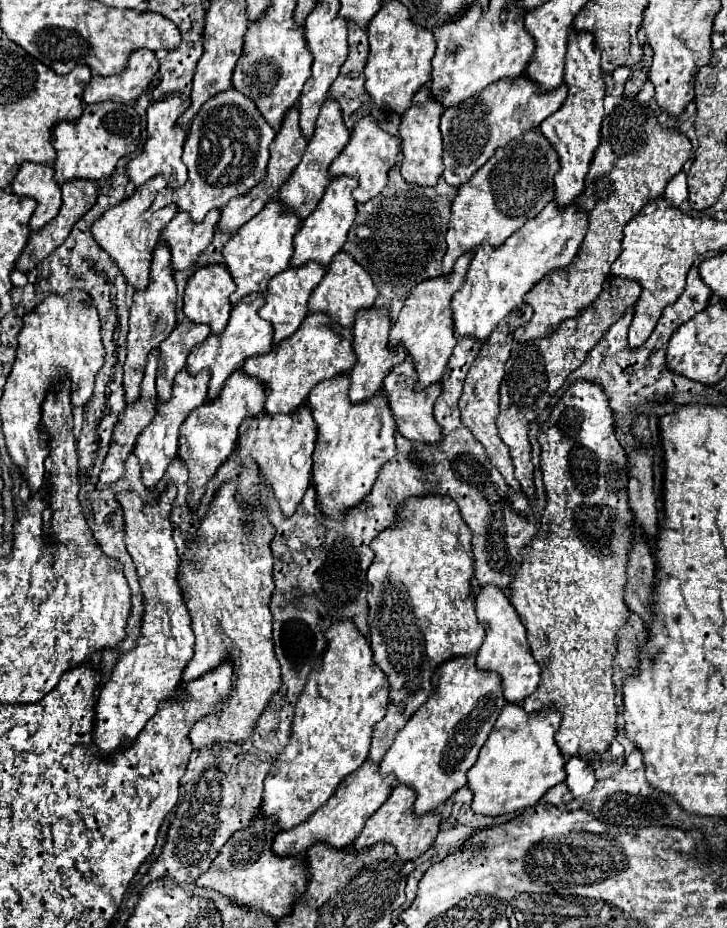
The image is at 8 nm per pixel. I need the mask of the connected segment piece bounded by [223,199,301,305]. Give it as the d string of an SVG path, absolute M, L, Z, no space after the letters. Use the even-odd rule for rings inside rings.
M273 199L259 215L255 215L255 219L251 219L251 223L245 223L239 231L235 231L235 235L231 235L223 247L223 259L237 285L235 293L231 295L233 305L239 305L241 299L251 293L265 295L267 283L289 267L289 259L295 251L293 235L299 231L299 227L301 219L297 219L293 213L283 213L279 201Z

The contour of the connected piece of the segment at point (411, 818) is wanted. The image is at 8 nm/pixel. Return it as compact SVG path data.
M393 787L389 799L379 807L379 811L375 811L375 815L363 827L361 835L355 839L353 849L359 851L359 849L373 847L375 843L385 841L395 847L399 859L403 859L403 861L413 861L419 855L423 855L439 833L441 817L439 817L439 813L435 813L435 815L423 815L423 819L415 819L415 811L411 811L413 801L415 801L415 793L409 787Z

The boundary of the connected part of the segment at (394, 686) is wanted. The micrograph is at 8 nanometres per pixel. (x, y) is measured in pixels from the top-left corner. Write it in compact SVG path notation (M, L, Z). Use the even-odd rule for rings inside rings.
M443 495L415 497L407 499L407 505L401 507L401 523L391 527L391 531L379 533L371 549L375 551L375 561L367 571L369 641L375 663L389 679L389 703L405 705L403 715L411 717L433 693L431 677L435 667L455 655L475 655L485 639L485 629L475 617L471 531L461 519L453 499Z

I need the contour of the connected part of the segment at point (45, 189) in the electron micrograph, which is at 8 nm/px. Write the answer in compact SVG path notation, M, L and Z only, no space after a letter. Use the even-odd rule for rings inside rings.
M23 163L19 173L15 175L11 189L15 195L33 197L39 205L29 221L31 231L43 229L61 209L61 189L53 179L53 169L49 165L39 163Z

